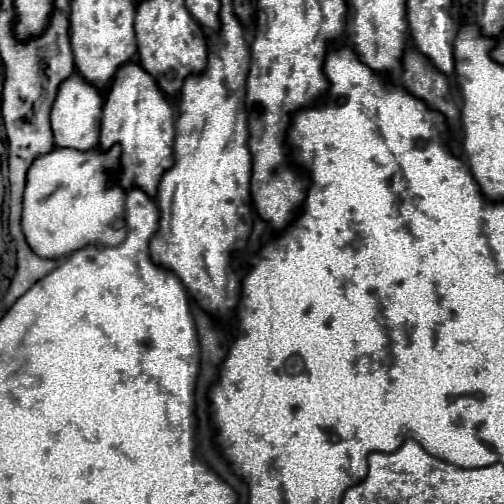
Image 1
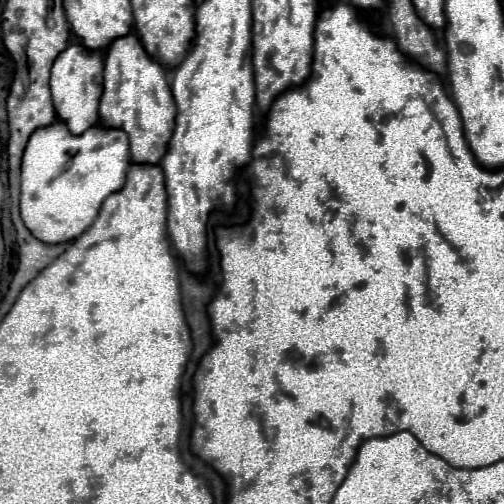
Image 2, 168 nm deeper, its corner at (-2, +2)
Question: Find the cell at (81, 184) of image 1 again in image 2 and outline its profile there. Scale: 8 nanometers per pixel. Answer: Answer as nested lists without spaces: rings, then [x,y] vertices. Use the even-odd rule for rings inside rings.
[[[55,120],[47,128],[37,128],[27,142],[21,162],[21,218],[25,226],[37,240],[45,244],[59,244],[77,238],[93,224],[103,200],[111,192],[123,188],[129,164],[129,138],[121,128],[95,124],[79,136],[73,136],[63,120]]]

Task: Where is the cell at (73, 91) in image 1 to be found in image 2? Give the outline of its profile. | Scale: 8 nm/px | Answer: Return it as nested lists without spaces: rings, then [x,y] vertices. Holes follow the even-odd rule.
[[[75,36],[55,58],[51,68],[51,94],[57,116],[73,134],[83,134],[99,120],[99,96],[103,94],[103,50],[89,50]]]

